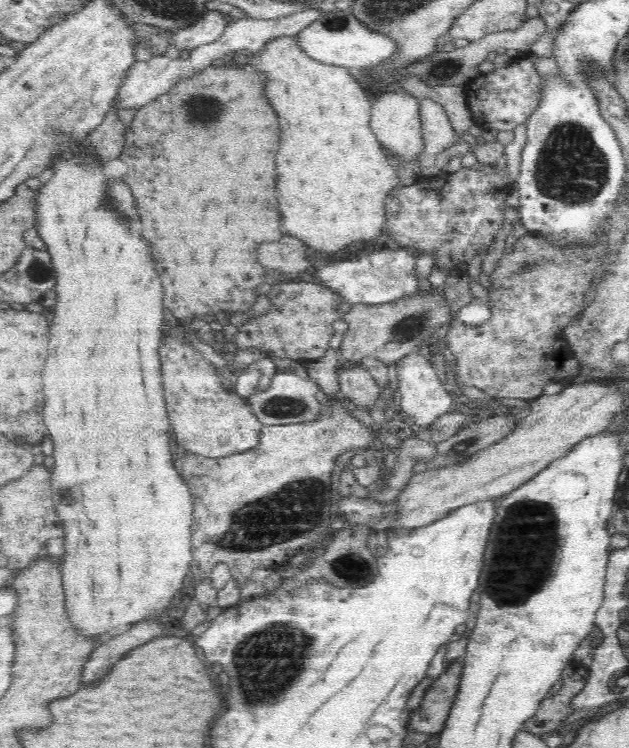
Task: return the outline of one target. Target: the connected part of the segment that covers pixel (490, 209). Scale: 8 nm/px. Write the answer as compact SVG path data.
M479 163L475 169L462 167L454 173L440 171L431 177L419 177L420 182L412 186L394 187L386 198L386 230L392 236L388 244L412 251L418 256L428 254L436 257L435 266L446 271L447 276L453 273L466 272L467 263L475 256L484 258L492 246L498 232L503 228L504 212L508 210L506 198L516 188L516 182L510 181L505 168Z

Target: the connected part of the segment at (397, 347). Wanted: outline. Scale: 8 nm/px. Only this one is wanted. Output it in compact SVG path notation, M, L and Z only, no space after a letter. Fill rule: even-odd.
M426 284L412 296L395 302L378 305L356 304L344 313L348 325L338 351L341 366L357 365L363 359L374 358L387 365L398 362L409 352L426 349L427 344L436 338L436 330L450 322L452 312L442 291L435 291Z

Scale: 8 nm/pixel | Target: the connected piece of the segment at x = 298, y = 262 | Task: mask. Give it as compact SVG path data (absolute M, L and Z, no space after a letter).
M282 236L278 242L262 242L256 248L258 262L268 269L300 281L308 278L309 269L313 268L307 258L308 246L298 238Z

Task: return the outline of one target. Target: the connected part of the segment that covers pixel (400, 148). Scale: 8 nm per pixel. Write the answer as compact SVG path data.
M396 88L385 90L372 98L370 128L376 135L380 146L385 146L389 151L395 154L402 164L408 162L418 162L419 154L424 148L423 138L421 137L419 100L420 99L416 98L414 95Z

